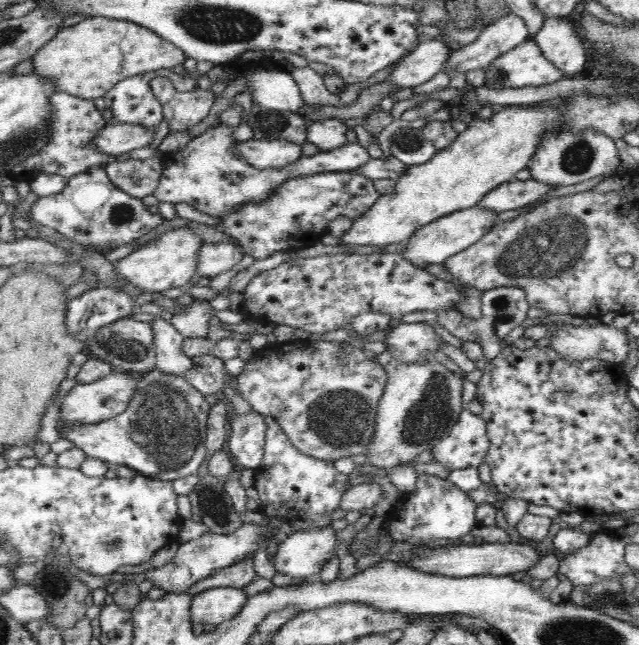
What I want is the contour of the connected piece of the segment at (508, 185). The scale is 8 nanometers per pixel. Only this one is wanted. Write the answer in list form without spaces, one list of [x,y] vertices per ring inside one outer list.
[[[531,178],[525,181],[513,179],[491,190],[478,202],[477,207],[498,213],[514,210],[538,200],[552,188],[557,187],[542,184]]]

